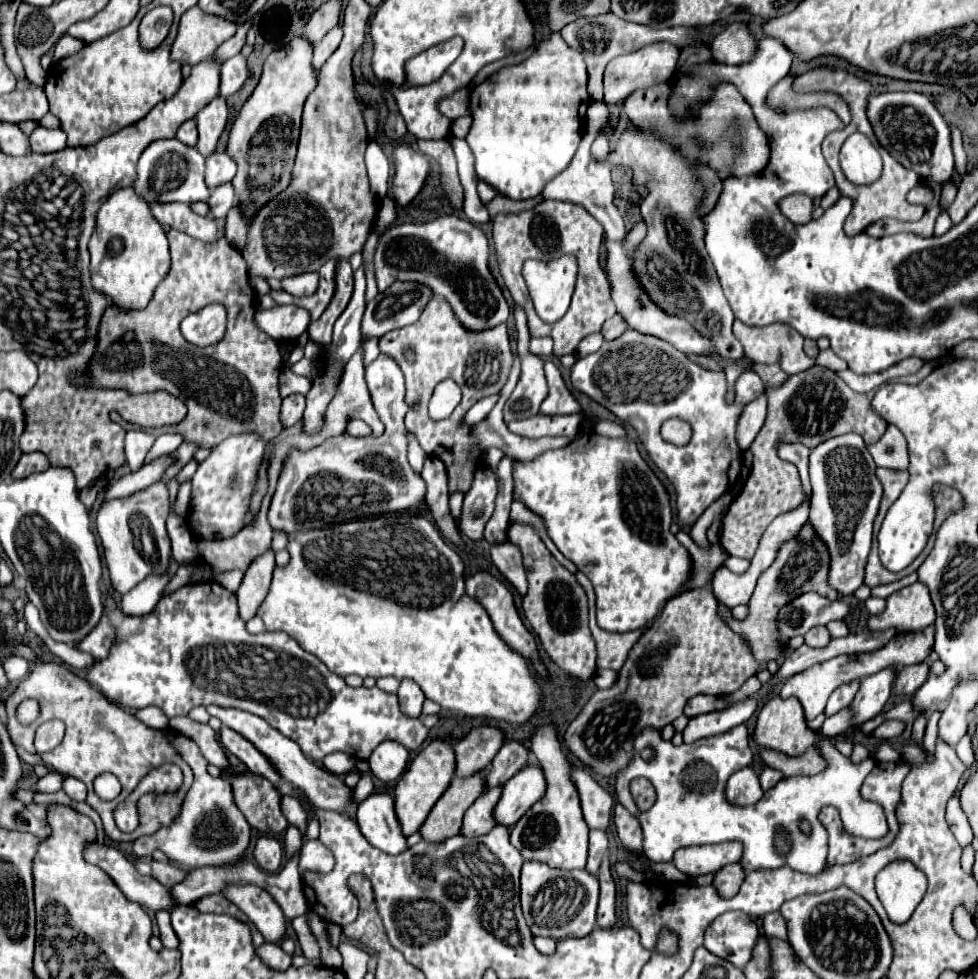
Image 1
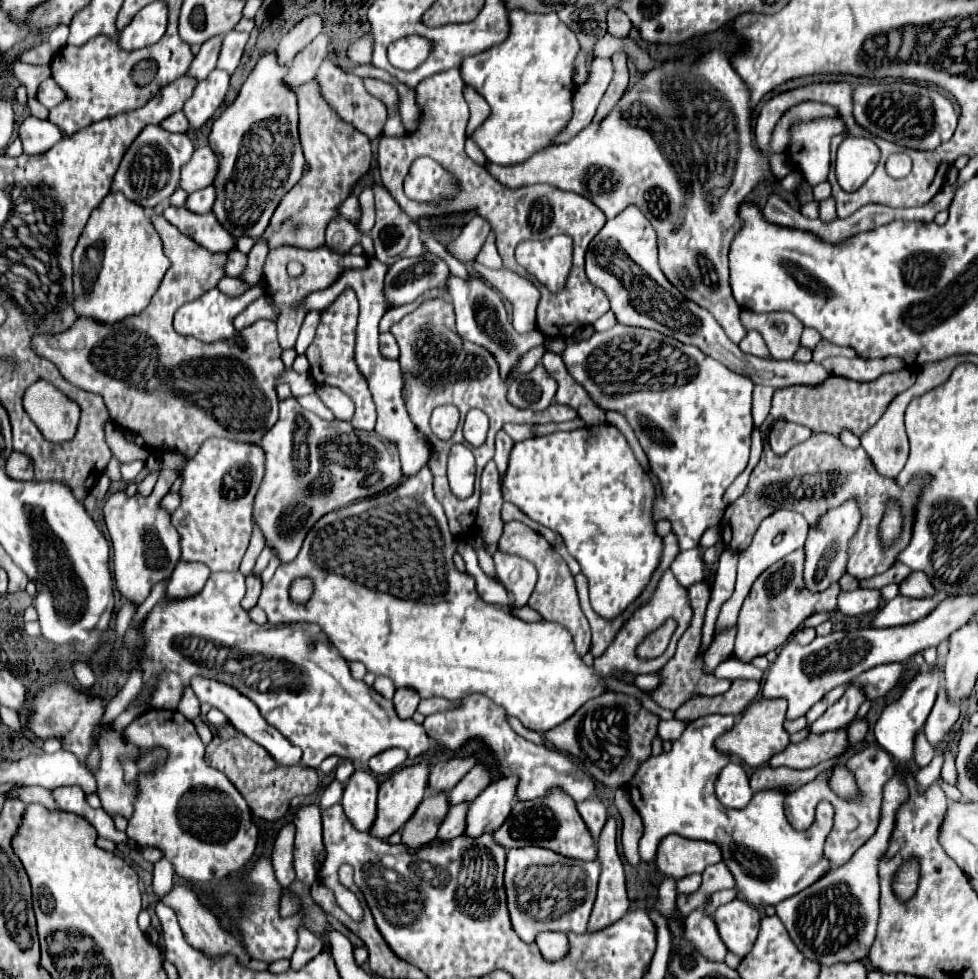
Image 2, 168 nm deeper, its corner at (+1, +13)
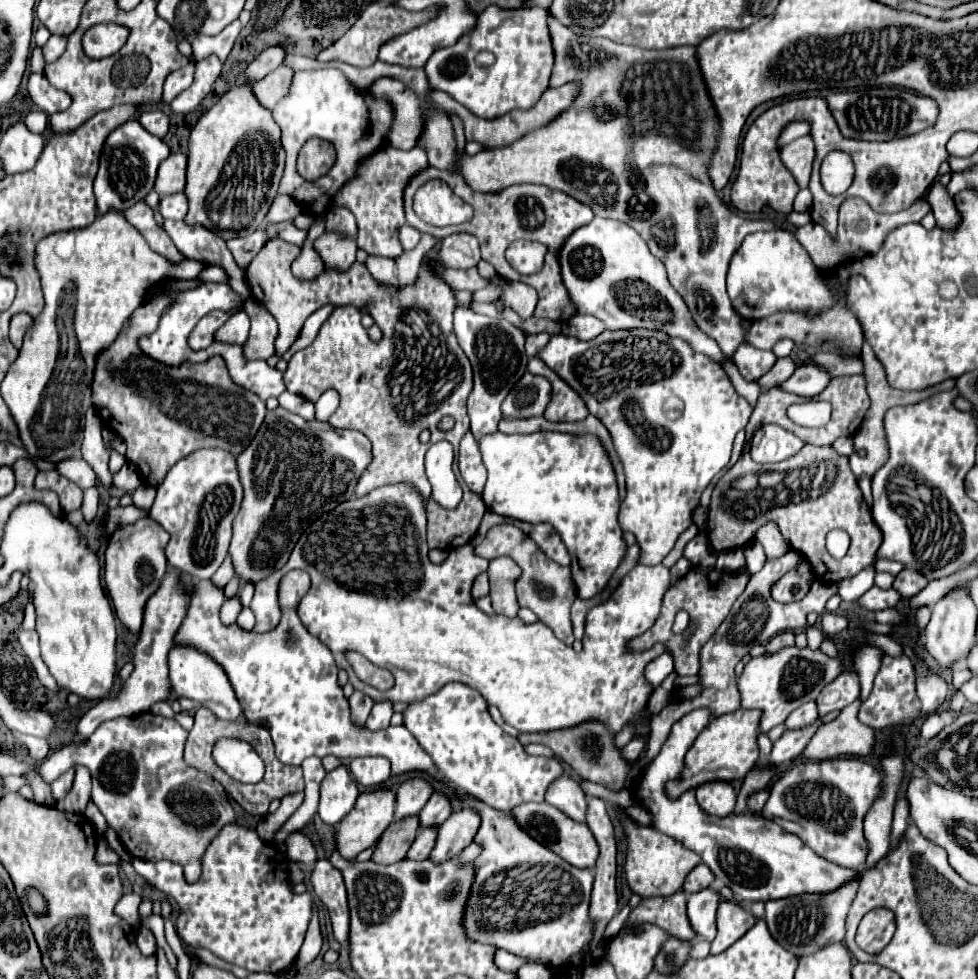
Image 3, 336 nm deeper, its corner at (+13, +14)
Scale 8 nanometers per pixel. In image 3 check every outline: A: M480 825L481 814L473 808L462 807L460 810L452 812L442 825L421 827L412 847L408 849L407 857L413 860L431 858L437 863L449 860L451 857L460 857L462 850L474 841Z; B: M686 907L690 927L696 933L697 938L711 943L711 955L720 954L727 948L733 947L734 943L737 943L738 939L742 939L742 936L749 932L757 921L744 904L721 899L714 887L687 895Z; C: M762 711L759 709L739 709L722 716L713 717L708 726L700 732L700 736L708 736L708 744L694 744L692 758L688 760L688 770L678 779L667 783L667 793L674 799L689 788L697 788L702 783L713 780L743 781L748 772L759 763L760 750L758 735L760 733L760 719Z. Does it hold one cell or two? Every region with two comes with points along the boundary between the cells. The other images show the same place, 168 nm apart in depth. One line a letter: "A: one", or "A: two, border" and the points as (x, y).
A: two, border (439, 826), (435, 842), (429, 857)
B: two, border (721, 899), (716, 909), (716, 933), (711, 943)
C: one

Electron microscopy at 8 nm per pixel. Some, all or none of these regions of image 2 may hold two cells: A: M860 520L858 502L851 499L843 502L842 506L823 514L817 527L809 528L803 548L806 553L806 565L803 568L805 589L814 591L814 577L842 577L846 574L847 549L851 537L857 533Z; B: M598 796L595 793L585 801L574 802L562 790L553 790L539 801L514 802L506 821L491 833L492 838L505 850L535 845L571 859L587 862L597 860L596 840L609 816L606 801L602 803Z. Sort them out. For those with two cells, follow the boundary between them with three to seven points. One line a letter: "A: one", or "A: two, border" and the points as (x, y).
A: one
B: two, border (576, 802), (575, 808), (595, 840)

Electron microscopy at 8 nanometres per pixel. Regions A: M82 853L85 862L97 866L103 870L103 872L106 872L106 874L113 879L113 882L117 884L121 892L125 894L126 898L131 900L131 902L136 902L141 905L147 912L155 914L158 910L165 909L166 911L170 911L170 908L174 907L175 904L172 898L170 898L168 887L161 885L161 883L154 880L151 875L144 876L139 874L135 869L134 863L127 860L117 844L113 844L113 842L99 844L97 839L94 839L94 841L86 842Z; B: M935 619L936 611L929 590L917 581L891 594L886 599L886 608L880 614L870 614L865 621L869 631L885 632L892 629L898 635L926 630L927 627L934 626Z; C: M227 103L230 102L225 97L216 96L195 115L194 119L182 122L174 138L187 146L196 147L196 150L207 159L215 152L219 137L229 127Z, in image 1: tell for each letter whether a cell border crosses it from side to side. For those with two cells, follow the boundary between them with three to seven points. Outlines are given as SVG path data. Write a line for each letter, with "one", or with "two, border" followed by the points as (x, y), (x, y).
A: one
B: one
C: two, border (194, 118), (198, 132), (195, 142), (196, 146)

